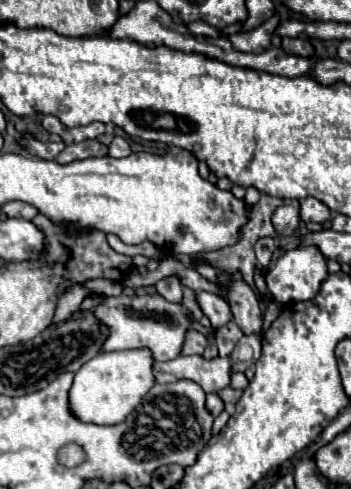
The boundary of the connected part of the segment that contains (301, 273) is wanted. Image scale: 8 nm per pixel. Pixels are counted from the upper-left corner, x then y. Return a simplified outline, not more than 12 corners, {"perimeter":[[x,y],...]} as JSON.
{"perimeter":[[315,246],[283,254],[265,276],[273,300],[311,300],[325,278]]}

